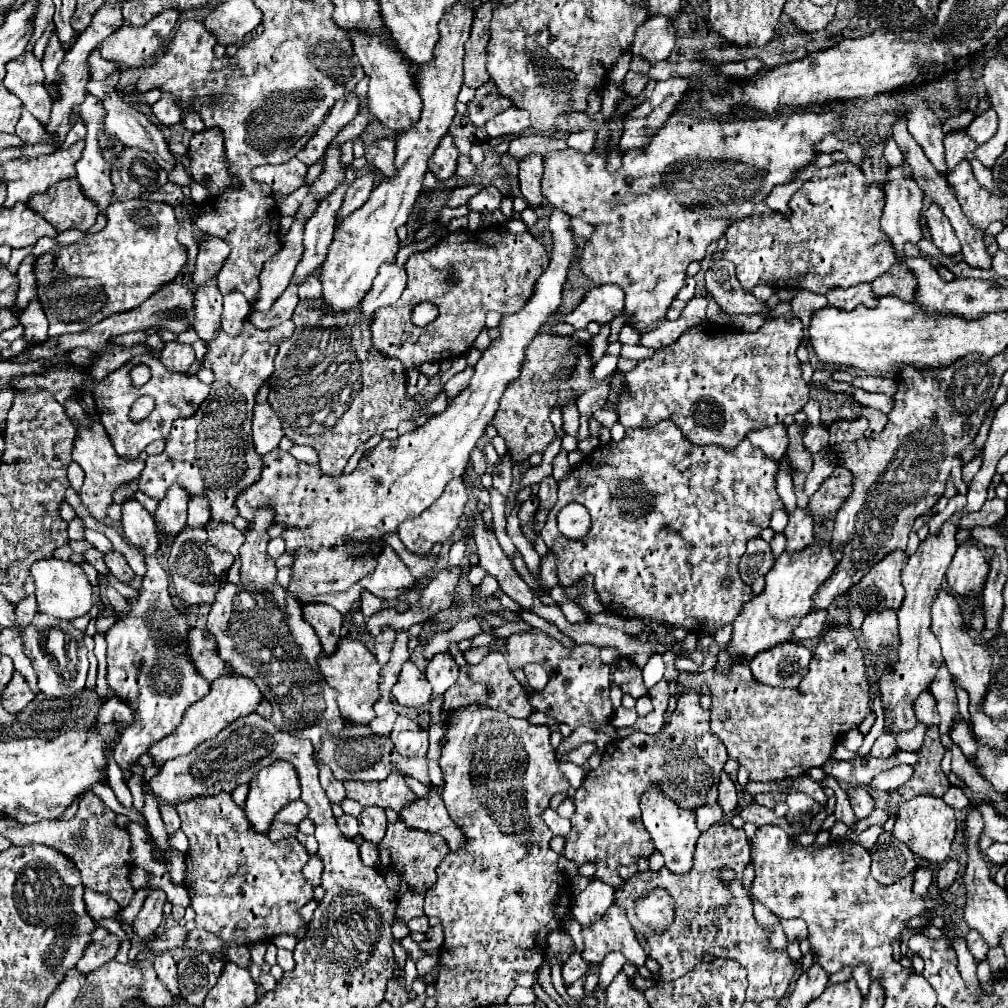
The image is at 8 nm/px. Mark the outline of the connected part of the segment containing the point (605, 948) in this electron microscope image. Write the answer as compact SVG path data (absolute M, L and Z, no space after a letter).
M612 905L606 911L606 923L594 923L586 929L582 929L584 943L586 943L586 953L582 953L584 961L590 963L600 963L604 955L612 951L620 951L628 961L634 961L634 965L644 965L646 953L642 945L638 943L626 913Z

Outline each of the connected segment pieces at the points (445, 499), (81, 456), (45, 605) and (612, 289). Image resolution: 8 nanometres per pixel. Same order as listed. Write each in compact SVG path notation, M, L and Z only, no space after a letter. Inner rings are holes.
M460 479L450 481L450 483L446 485L442 497L440 497L436 503L432 503L424 513L420 513L420 517L408 519L408 521L404 521L404 523L400 525L400 529L398 529L398 537L402 539L404 547L406 547L408 551L412 551L412 553L426 555L426 553L430 553L430 549L432 549L434 543L442 543L442 541L446 541L446 539L454 533L454 529L458 527L458 523L460 523L460 517L462 517L466 499L468 499L466 485L464 485Z
M72 419L72 423L76 425L76 431L78 431L72 457L86 473L84 485L80 487L80 501L96 521L102 521L102 519L106 519L106 507L112 503L114 489L120 483L128 483L136 477L140 477L140 473L144 469L144 461L140 461L140 459L136 459L136 461L118 459L116 451L112 449L112 441L110 441L102 423L90 421L90 425L82 425L78 419Z
M52 557L48 561L46 559L36 561L32 565L32 577L36 581L36 599L38 599L38 611L40 613L72 621L72 619L90 611L90 607L92 607L92 587L90 587L88 577L86 577L86 573L82 571L80 565Z
M600 285L586 293L582 303L564 317L576 329L586 329L590 321L610 323L624 311L624 291L616 285Z

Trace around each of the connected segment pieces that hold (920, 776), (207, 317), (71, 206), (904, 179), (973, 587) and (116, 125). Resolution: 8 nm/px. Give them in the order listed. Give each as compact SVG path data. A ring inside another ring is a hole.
M930 725L926 729L926 737L922 747L918 749L918 763L914 765L914 775L896 791L900 793L902 801L912 799L918 793L932 793L932 795L944 795L950 787L946 773L940 767L945 747L941 743L940 731L936 725Z
M216 277L208 279L204 285L196 287L194 293L195 319L194 330L205 343L220 329L223 295L216 285Z
M76 178L64 179L60 185L52 185L48 193L50 195L34 195L28 201L28 207L52 223L56 231L88 231L96 223L98 209L92 205L92 201L88 201L88 197L84 197L84 193L80 193ZM42 197L44 201L40 201Z
M904 163L902 167L894 167L888 169L886 173L886 183L884 183L884 191L886 191L886 205L884 205L884 213L880 219L880 227L884 229L884 235L888 237L898 263L906 261L904 255L904 245L912 243L918 245L918 241L922 239L922 229L920 229L920 209L922 209L922 199L924 193L918 187L918 183L914 181L908 165Z
M962 543L948 567L946 581L954 593L976 597L985 584L989 564L985 552L972 543Z
M110 93L100 101L106 111L102 121L106 135L118 137L118 141L122 141L126 147L140 147L152 153L156 163L166 171L174 167L176 159L168 151L168 143L164 141L160 129L144 113L136 111L118 93Z

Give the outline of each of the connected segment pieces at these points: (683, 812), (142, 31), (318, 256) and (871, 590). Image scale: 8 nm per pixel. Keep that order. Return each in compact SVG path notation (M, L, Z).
M656 787L648 789L640 801L640 809L644 813L644 827L650 833L656 849L662 853L666 867L672 873L684 875L692 869L694 861L694 849L696 841L700 837L700 831L696 829L696 815L690 809L680 809L674 801L666 799Z
M168 9L144 27L134 29L124 25L100 43L100 53L106 61L120 63L124 67L140 67L162 51L178 17L180 13L176 9Z
M352 165L346 167L344 173L344 181L338 185L338 189L334 189L328 197L324 197L324 201L320 201L316 213L306 221L304 225L304 255L296 267L296 273L292 277L294 283L302 283L306 279L306 275L314 273L326 253L328 253L328 245L332 243L332 233L334 233L334 223L336 223L336 213L344 201L344 193L350 187L350 183L356 179L356 169Z
M896 549L896 553L888 553L882 561L878 561L868 575L860 579L846 593L846 611L854 605L862 607L866 613L876 609L898 609L904 599L904 587L900 581L900 571L906 565L908 555L904 549Z

